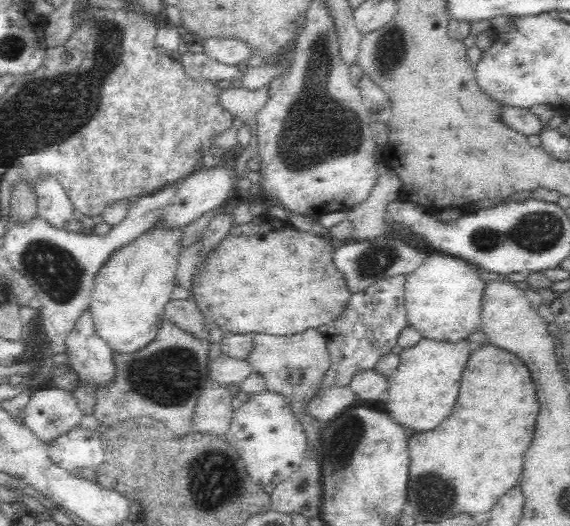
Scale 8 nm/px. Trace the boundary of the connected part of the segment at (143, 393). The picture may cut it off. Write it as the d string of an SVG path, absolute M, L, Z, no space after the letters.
M165 318L160 332L151 344L133 354L114 354L113 360L117 369L115 381L108 388L96 388L96 408L93 415L100 423L111 425L134 417L152 417L162 422L170 431L170 435L184 436L191 431L193 412L208 378L210 340L196 337L184 327L179 327Z

